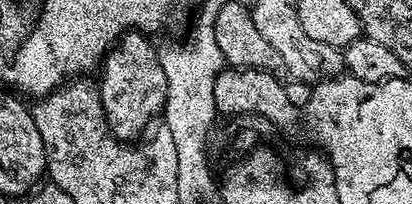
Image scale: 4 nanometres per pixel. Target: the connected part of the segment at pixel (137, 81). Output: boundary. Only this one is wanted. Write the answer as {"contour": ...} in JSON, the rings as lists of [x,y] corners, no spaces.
{"contour":[[[126,32],[106,53],[101,72],[102,109],[110,133],[123,142],[137,141],[155,123],[153,120],[163,115],[168,98],[167,79],[157,57],[155,41],[144,32]]]}

